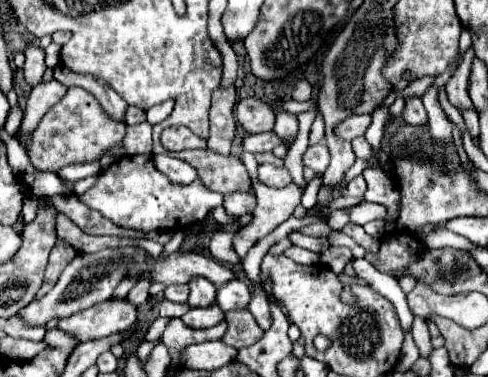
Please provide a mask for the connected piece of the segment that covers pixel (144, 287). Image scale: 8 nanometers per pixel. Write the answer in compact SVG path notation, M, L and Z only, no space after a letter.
M140 280L140 282L128 292L126 298L128 298L132 304L140 306L142 302L148 300L148 288L150 288L150 286L152 286L152 280L148 280L148 282L146 282L146 280Z

